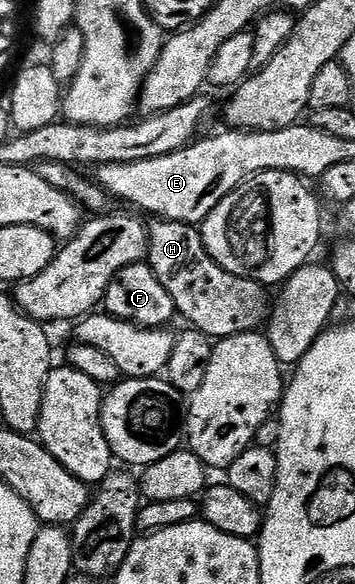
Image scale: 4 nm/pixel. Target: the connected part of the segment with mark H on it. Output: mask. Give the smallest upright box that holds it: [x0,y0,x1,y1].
[146,220,269,340]

